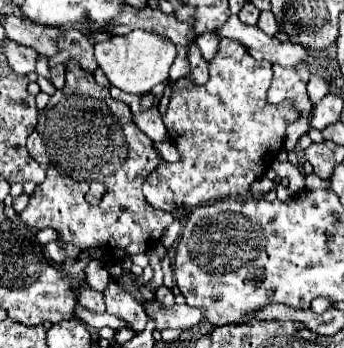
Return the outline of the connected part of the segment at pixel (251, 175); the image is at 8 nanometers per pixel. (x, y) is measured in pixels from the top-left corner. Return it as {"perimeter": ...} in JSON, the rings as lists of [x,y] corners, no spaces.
{"perimeter":[[[221,38],[215,58],[209,62],[209,82],[205,86],[193,86],[187,78],[181,78],[173,86],[173,96],[163,116],[163,122],[169,130],[169,136],[175,140],[175,146],[181,154],[179,164],[163,162],[149,178],[145,180],[143,194],[145,200],[159,210],[173,212],[183,206],[205,206],[229,196],[241,196],[247,192],[253,180],[259,180],[267,168],[275,162],[279,150],[283,148],[285,128],[297,120],[297,112],[291,106],[269,106],[265,94],[271,86],[273,66],[267,60],[255,60],[249,50],[233,40]]]}

